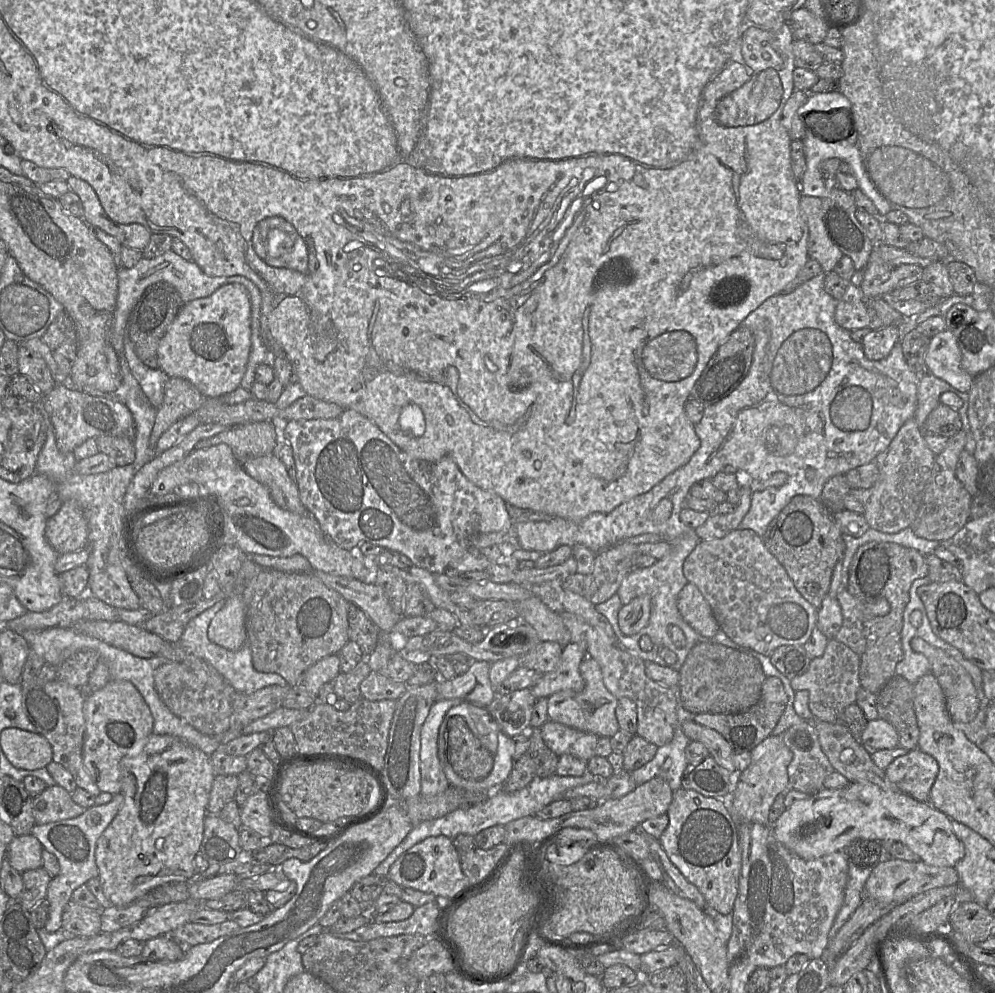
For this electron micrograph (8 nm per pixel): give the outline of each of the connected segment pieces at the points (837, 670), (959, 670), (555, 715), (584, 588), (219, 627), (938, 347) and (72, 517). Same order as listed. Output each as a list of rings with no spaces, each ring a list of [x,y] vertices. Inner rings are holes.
[[[829,639],[824,653],[810,660],[807,671],[790,680],[790,686],[795,692],[808,692],[809,708],[815,720],[829,723],[842,721],[844,710],[856,703],[856,695],[861,687],[860,657],[845,644]]]
[[[921,638],[911,640],[911,648],[929,661],[945,698],[946,708],[953,722],[968,723],[977,715],[979,699],[972,678],[964,667],[942,649],[931,646]]]
[[[586,656],[580,663],[579,671],[585,682],[584,689],[581,692],[561,690],[550,695],[547,698],[548,718],[553,722],[593,733],[598,737],[611,738],[620,729],[615,714],[618,699],[604,685],[602,671],[596,660]]]
[[[623,542],[597,553],[593,570],[583,575],[578,572],[562,580],[563,590],[579,594],[597,605],[617,593],[622,580],[632,569],[638,545]]]
[[[242,595],[226,599],[207,629],[209,640],[231,651],[237,651],[247,640],[245,628],[245,603]]]
[[[949,330],[938,333],[930,339],[925,354],[928,372],[947,382],[956,390],[968,393],[973,377],[961,367],[961,352],[954,334]]]
[[[75,500],[65,501],[59,511],[48,519],[45,528],[46,540],[59,555],[87,546],[88,534],[84,511]]]

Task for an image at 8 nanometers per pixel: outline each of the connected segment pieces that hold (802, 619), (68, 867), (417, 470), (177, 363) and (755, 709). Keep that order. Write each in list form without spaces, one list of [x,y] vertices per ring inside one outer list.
[[[735,529],[721,538],[701,540],[693,551],[686,557],[683,564],[683,574],[688,583],[693,583],[697,586],[703,597],[710,605],[721,631],[734,643],[740,646],[749,647],[765,656],[769,657],[776,648],[782,645],[804,645],[811,636],[813,629],[816,627],[818,609],[806,601],[797,591],[784,567],[778,562],[775,556],[768,551],[762,537],[756,534],[753,530]]]
[[[118,793],[113,795],[110,802],[93,805],[78,817],[43,825],[35,824],[32,827],[30,834],[40,841],[43,848],[55,855],[60,866],[60,871],[52,877],[46,894],[46,900],[50,906],[50,916],[44,927],[47,932],[54,933],[61,929],[62,913],[71,900],[73,891],[89,879],[98,877],[98,868],[95,863],[96,842],[120,810],[123,801],[123,794]]]
[[[345,409],[343,413],[332,419],[291,420],[284,427],[283,437],[283,441],[292,447],[296,465],[296,483],[301,502],[308,512],[316,518],[322,531],[343,549],[357,552],[360,543],[369,542],[388,550],[400,552],[406,555],[415,566],[426,569],[432,574],[437,574],[444,573],[453,560],[472,550],[472,539],[478,534],[511,533],[512,531],[512,521],[508,515],[507,503],[497,494],[484,490],[469,481],[452,458],[446,456],[436,462],[415,458],[400,449],[376,424],[355,410]]]
[[[239,283],[219,287],[208,297],[184,304],[168,327],[158,346],[159,369],[169,377],[188,380],[206,397],[221,397],[240,386],[251,349],[251,301],[247,289]]]
[[[773,676],[767,677],[761,689],[758,702],[748,710],[740,713],[699,713],[693,715],[693,720],[705,727],[720,733],[729,743],[734,753],[751,752],[757,745],[772,735],[787,705],[787,695],[782,682]]]

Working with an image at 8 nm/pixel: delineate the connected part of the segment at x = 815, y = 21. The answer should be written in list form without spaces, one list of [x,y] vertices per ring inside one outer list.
[[[805,7],[795,10],[791,16],[791,31],[794,40],[804,40],[811,44],[822,43],[829,23],[825,17],[817,17]]]

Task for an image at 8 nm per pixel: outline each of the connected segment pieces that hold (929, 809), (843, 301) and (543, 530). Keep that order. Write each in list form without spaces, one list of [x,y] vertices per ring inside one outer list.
[[[850,783],[845,788],[823,788],[808,799],[795,802],[771,824],[775,837],[785,847],[803,859],[816,859],[843,851],[856,839],[901,842],[916,853],[928,865],[955,867],[964,857],[965,847],[952,830],[949,817],[933,807],[903,792],[887,792],[872,783]]]
[[[847,285],[844,295],[837,301],[835,321],[847,331],[869,328],[870,317],[860,287]]]
[[[524,521],[513,525],[514,543],[523,550],[548,553],[559,546],[560,532],[546,521]]]

